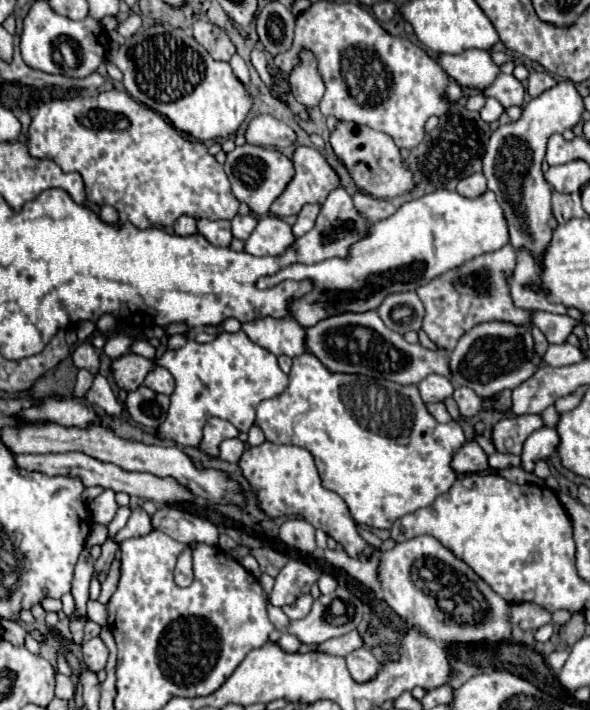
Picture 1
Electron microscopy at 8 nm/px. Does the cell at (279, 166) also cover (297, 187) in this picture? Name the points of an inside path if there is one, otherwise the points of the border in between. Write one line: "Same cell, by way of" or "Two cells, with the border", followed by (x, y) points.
Two cells, with the border (270, 214), (270, 208), (274, 200), (284, 192), (288, 182), (294, 176), (292, 159)

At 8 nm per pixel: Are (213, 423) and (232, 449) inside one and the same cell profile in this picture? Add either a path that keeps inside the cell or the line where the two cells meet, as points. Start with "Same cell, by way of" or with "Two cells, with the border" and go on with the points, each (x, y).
Two cells, with the border (219, 456), (221, 443), (224, 440), (237, 439)

